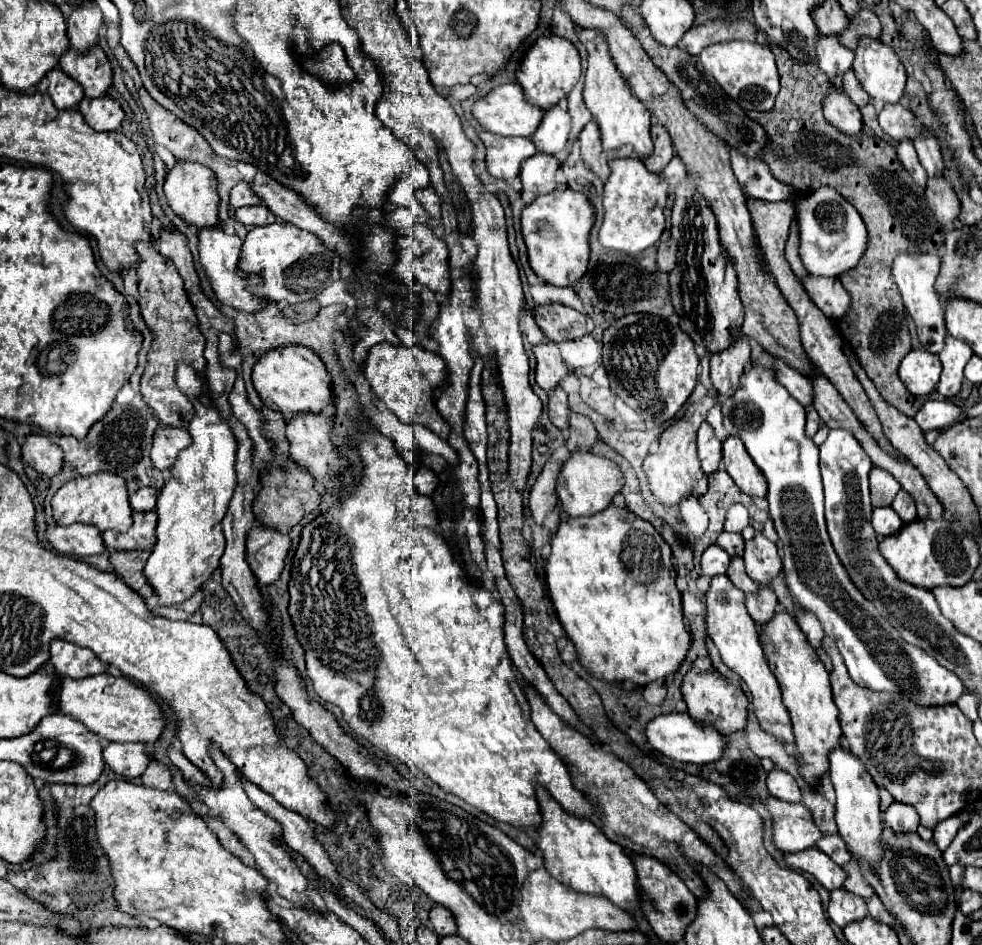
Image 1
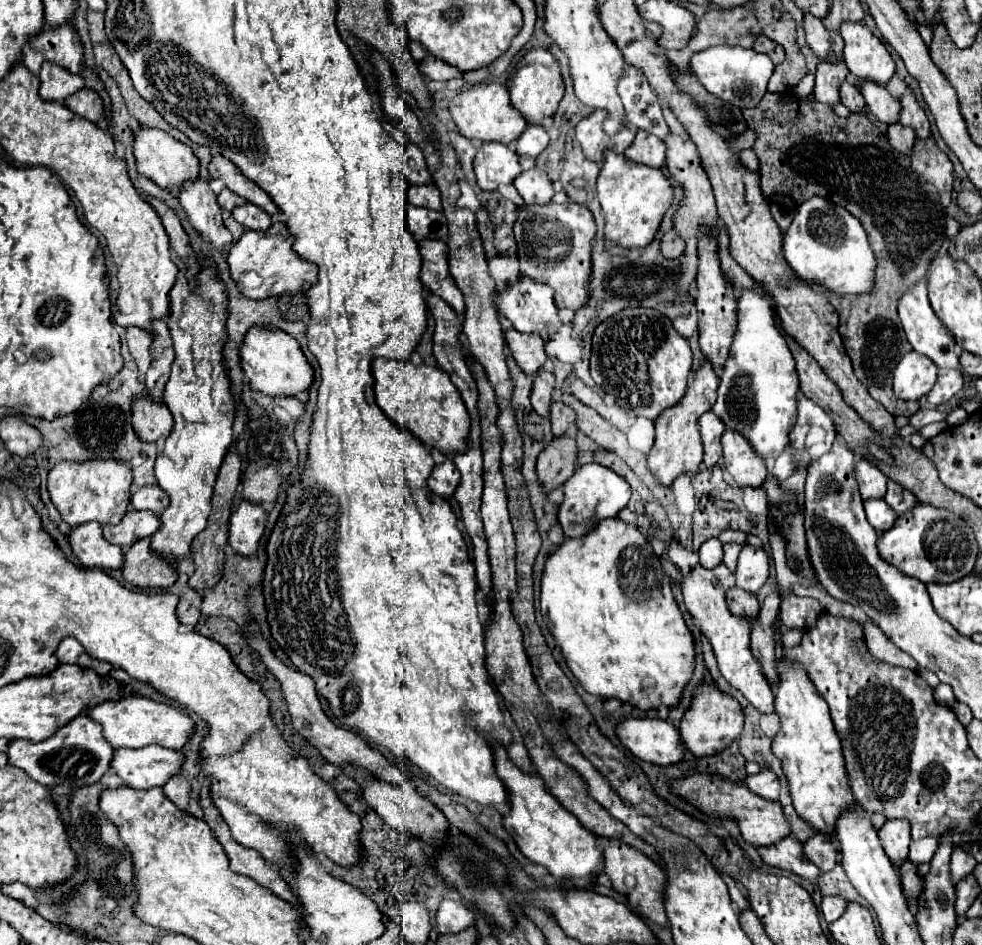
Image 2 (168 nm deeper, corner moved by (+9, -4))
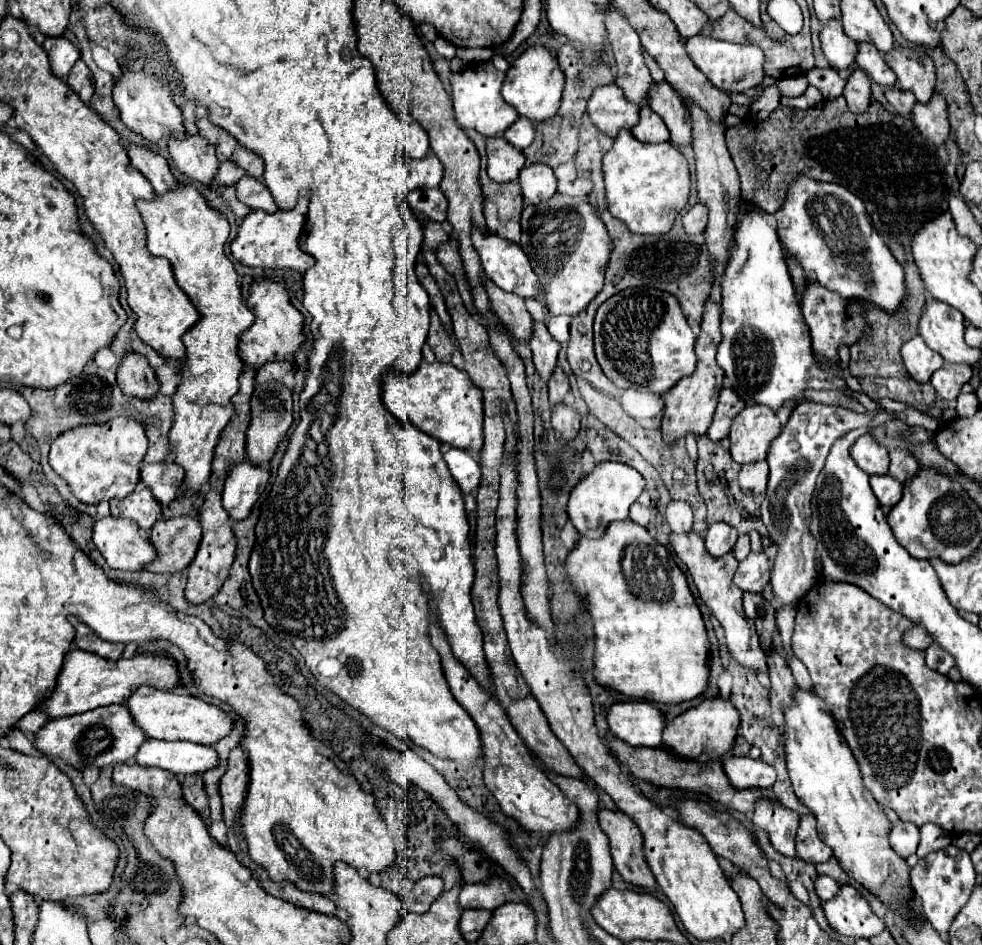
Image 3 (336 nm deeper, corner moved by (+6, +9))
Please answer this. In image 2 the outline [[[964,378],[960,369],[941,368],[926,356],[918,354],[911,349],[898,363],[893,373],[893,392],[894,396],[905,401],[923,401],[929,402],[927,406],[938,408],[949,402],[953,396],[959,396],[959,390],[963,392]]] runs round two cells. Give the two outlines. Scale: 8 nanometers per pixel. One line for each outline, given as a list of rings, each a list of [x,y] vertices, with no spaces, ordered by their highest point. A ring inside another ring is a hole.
[[[911,349],[896,363],[893,373],[894,396],[905,401],[923,401],[937,376],[936,364]]]
[[[941,368],[938,369],[938,376],[936,378],[933,388],[926,394],[924,402],[929,402],[927,406],[931,408],[938,408],[949,402],[953,396],[959,396],[959,390],[963,392],[964,378],[960,369]]]

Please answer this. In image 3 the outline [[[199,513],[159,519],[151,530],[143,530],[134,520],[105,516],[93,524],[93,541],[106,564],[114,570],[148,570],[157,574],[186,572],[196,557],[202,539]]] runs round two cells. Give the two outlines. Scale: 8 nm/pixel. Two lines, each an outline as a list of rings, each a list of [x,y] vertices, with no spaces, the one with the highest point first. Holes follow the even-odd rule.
[[[199,513],[159,519],[150,532],[157,557],[145,570],[157,574],[186,572],[202,539]]]
[[[105,516],[93,524],[93,541],[106,564],[114,570],[135,572],[145,570],[157,557],[156,548],[150,541],[151,532],[143,530],[134,520]]]

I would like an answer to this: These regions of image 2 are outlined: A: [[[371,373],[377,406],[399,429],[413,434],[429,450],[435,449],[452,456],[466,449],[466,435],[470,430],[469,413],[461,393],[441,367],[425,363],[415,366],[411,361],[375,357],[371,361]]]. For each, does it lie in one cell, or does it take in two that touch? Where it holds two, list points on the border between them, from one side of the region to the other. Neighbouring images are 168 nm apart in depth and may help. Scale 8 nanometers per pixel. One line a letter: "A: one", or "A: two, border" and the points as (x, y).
A: one

